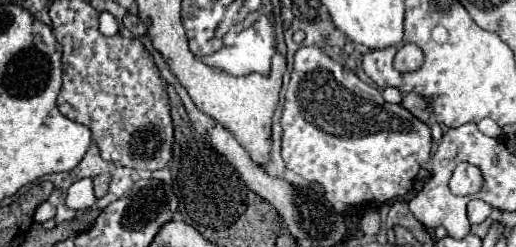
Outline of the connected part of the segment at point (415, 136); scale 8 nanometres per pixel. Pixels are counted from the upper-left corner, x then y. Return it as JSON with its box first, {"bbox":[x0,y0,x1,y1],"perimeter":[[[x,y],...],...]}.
{"bbox":[280,45,432,213],"perimeter":[[[310,45],[310,47],[300,47],[294,55],[294,69],[292,69],[292,75],[290,75],[290,85],[288,85],[288,91],[286,91],[286,103],[284,103],[284,109],[282,109],[282,115],[280,115],[280,125],[282,125],[282,159],[286,163],[288,169],[292,169],[296,175],[300,175],[302,179],[306,181],[316,181],[324,187],[324,193],[326,193],[326,199],[332,203],[332,207],[338,211],[338,213],[346,213],[348,207],[358,207],[358,205],[364,205],[364,203],[388,203],[392,199],[398,199],[402,195],[406,195],[412,187],[412,181],[418,173],[418,169],[428,161],[430,157],[430,143],[432,143],[432,135],[430,135],[430,127],[426,123],[420,123],[410,111],[406,111],[404,107],[400,105],[392,105],[392,103],[386,103],[382,99],[382,93],[374,87],[370,87],[368,83],[364,83],[352,69],[348,67],[342,67],[340,63],[336,63],[332,57],[328,57],[322,49],[318,49],[316,45]]]}

